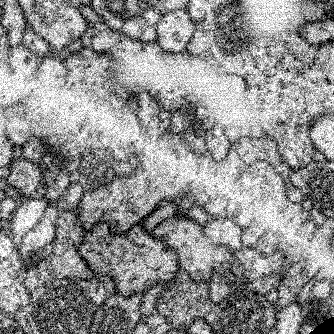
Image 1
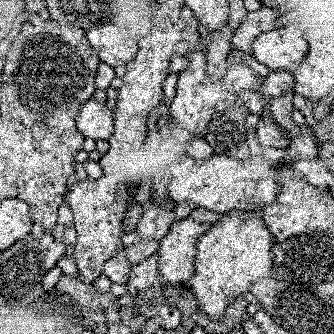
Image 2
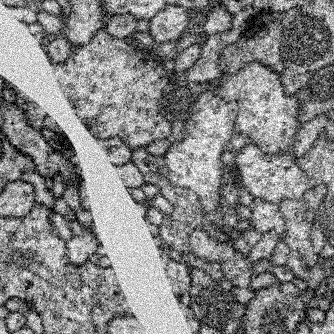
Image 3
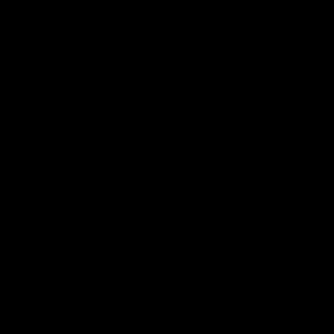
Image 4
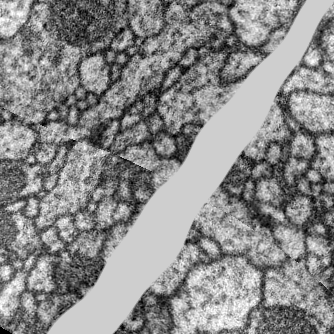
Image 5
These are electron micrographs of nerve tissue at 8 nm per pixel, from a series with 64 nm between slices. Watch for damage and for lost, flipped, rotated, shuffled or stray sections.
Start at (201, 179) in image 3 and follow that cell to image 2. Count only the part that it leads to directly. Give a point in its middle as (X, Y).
(224, 184)

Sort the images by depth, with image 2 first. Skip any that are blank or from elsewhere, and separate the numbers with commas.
2, 5, 1, 3

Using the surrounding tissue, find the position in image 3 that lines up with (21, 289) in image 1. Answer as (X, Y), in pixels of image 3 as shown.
(281, 2)

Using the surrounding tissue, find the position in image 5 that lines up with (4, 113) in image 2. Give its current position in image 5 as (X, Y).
(26, 28)

